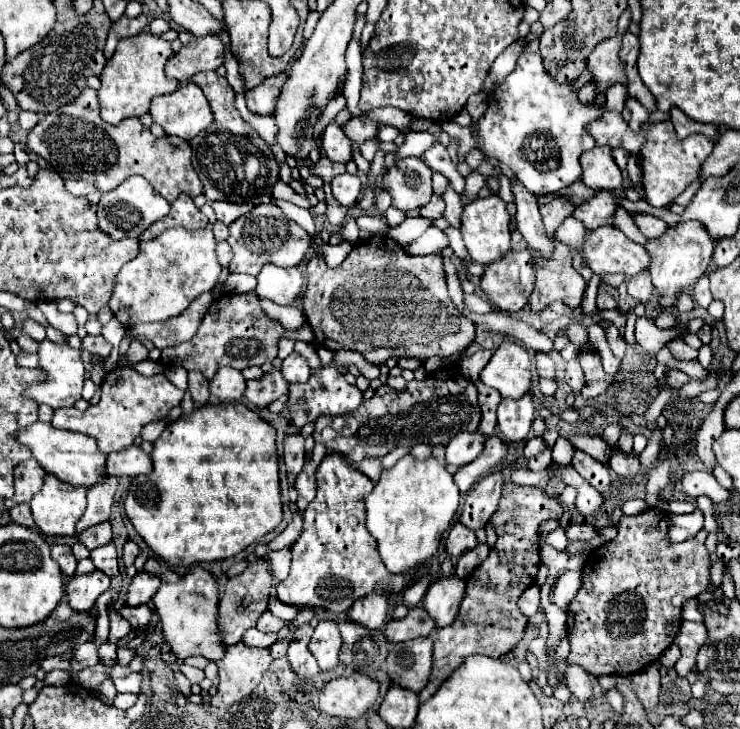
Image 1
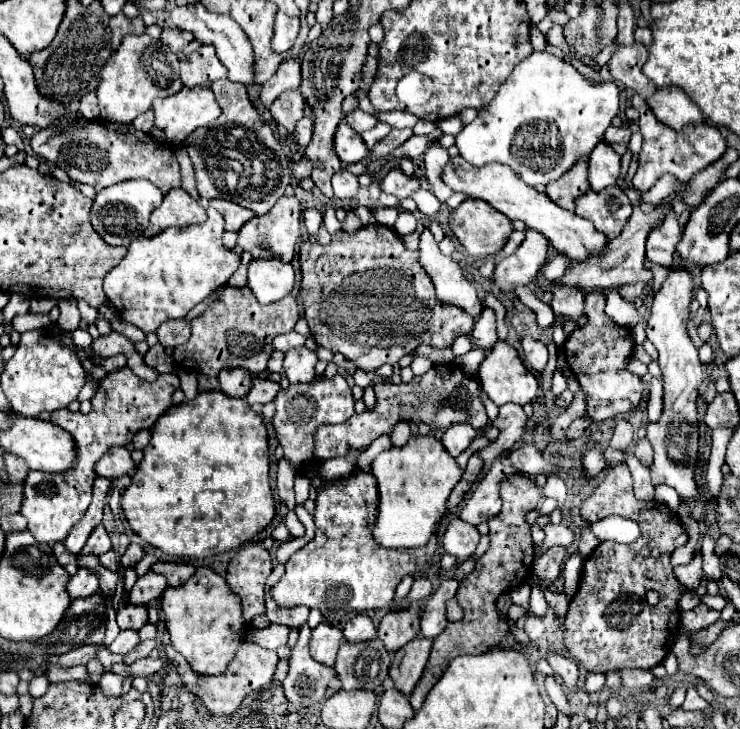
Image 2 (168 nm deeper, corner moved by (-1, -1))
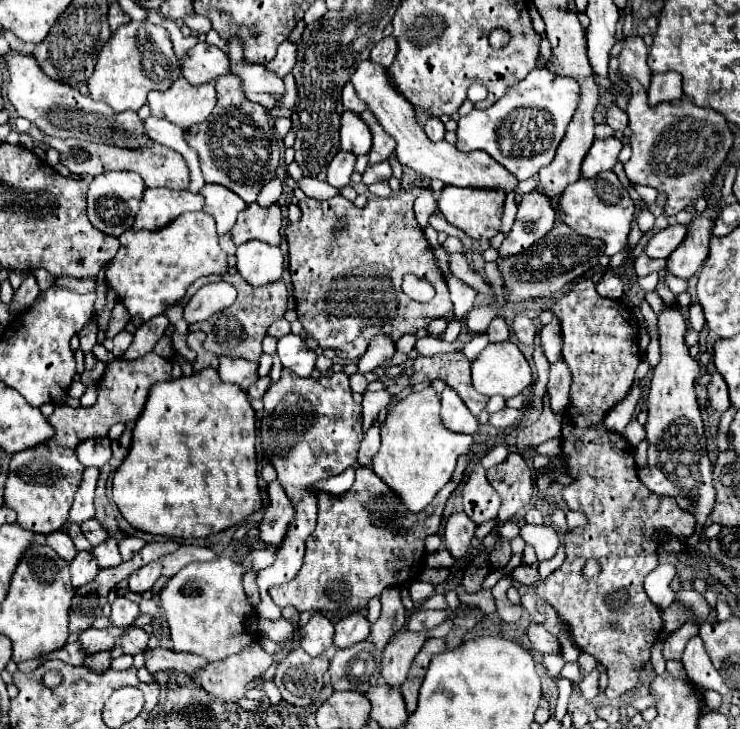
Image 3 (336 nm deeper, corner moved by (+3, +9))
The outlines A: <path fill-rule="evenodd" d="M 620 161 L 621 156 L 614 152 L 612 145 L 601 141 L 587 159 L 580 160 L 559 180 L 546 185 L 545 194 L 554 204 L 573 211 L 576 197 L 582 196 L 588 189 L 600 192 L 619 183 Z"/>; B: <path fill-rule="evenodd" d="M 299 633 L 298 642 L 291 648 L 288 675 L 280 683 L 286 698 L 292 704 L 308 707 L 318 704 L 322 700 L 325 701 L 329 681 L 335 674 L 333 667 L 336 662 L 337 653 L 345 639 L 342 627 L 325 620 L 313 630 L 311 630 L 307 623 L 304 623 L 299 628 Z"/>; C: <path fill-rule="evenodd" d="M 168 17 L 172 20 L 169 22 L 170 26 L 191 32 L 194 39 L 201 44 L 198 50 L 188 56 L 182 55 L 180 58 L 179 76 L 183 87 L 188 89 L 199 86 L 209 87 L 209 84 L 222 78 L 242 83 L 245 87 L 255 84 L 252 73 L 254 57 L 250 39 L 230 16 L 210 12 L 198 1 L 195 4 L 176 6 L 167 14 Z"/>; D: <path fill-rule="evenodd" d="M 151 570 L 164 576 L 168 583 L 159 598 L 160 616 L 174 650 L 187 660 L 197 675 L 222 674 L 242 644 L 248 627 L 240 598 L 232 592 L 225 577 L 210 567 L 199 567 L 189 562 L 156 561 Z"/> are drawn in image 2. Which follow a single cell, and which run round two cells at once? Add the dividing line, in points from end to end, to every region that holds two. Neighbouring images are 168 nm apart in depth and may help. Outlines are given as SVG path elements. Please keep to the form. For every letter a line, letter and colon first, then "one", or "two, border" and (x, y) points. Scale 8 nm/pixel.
A: two, border (587, 159), (586, 176), (590, 188)
B: two, border (312, 630), (308, 643), (311, 657), (332, 667)
C: two, border (201, 45), (208, 43), (215, 50), (219, 60), (226, 68), (227, 77)
D: two, border (197, 566), (195, 572), (183, 583), (176, 586), (168, 586)

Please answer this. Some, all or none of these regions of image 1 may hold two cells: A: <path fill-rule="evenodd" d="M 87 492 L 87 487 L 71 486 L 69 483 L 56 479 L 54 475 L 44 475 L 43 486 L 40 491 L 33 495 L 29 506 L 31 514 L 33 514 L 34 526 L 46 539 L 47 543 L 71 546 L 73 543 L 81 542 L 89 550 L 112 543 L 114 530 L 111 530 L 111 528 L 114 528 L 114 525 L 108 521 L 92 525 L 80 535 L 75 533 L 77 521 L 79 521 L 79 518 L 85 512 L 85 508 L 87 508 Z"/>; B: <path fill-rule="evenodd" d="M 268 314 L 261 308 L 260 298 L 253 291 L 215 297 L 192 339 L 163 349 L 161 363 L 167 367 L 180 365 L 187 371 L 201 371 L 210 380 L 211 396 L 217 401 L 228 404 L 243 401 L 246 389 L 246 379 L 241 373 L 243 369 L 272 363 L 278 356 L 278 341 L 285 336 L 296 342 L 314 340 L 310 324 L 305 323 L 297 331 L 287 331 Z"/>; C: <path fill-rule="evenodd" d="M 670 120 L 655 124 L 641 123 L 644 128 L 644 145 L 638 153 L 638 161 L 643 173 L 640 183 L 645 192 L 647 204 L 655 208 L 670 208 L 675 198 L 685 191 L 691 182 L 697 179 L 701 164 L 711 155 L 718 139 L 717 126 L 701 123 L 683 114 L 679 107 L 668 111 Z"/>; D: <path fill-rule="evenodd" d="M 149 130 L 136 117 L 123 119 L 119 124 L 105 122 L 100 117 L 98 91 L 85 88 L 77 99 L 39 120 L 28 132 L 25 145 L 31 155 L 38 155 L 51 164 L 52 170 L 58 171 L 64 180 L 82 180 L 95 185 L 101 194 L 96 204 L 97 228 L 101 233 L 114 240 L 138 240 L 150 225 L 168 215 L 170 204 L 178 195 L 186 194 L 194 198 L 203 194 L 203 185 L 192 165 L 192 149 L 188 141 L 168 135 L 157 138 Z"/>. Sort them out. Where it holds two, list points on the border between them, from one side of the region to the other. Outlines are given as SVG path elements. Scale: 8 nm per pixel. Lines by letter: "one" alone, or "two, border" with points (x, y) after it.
A: two, border (75, 534), (63, 537), (42, 535)
B: two, border (240, 372), (232, 366), (225, 365), (220, 367), (210, 380)
C: two, border (670, 119), (675, 133), (680, 138), (685, 138), (689, 134), (699, 133), (715, 140)
D: two, border (100, 193), (113, 190), (131, 175), (141, 175), (169, 204)

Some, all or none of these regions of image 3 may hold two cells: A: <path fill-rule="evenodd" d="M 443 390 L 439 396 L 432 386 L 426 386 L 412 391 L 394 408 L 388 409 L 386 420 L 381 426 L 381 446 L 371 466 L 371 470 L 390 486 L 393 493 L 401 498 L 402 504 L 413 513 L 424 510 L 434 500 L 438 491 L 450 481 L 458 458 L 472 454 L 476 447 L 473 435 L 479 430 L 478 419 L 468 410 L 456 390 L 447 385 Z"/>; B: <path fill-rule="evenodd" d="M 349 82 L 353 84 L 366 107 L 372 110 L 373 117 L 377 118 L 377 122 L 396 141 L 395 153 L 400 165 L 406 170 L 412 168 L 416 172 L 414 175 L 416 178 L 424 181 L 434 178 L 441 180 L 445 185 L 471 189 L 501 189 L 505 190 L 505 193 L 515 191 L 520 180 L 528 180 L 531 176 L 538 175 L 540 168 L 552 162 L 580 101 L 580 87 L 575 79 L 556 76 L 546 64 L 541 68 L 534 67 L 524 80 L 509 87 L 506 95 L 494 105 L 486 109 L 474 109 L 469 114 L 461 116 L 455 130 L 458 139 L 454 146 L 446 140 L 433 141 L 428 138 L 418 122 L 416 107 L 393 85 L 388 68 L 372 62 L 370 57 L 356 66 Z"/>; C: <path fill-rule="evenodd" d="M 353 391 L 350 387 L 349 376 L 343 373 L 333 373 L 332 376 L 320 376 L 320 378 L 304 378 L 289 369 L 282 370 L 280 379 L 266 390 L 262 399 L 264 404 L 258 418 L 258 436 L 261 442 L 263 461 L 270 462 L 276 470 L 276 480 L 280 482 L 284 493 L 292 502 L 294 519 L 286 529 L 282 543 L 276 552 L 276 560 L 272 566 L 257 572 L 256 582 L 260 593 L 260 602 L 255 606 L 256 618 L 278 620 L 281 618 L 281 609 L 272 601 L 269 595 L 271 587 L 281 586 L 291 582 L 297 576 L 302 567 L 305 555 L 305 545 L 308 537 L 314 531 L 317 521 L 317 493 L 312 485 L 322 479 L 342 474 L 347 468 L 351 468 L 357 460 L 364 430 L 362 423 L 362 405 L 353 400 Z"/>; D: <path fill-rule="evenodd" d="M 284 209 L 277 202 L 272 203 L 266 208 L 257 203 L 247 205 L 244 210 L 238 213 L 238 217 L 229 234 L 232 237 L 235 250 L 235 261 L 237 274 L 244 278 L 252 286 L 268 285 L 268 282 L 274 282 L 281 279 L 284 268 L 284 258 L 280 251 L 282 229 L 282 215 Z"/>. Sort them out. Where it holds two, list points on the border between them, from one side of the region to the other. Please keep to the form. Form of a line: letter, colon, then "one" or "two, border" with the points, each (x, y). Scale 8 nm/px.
A: two, border (441, 396), (441, 421), (453, 431), (472, 435)
B: two, border (455, 147), (464, 152), (474, 149), (486, 152), (518, 181)
C: one
D: two, border (237, 246), (251, 239), (260, 239), (268, 244), (278, 246)

